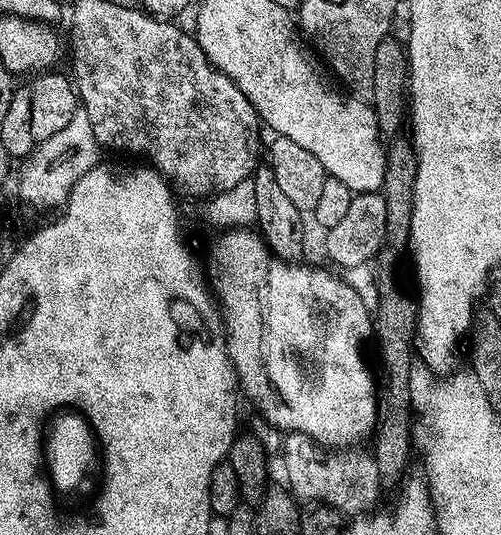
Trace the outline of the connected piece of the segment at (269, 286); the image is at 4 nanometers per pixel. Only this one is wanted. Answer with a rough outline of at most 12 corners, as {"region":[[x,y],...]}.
{"region":[[227,228],[205,274],[242,397],[351,448],[378,416],[372,311]]}

